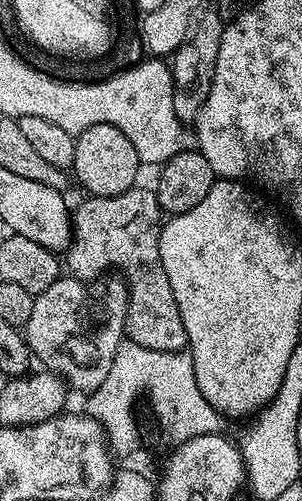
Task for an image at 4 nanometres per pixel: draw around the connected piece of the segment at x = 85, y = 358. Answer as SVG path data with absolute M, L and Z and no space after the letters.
M59 277L51 285L47 285L47 289L43 289L43 293L33 296L31 317L27 317L23 328L27 345L37 358L38 364L43 365L44 370L51 371L64 379L72 390L74 387L77 391L92 393L96 387L103 385L103 381L111 369L111 360L115 358L115 349L119 349L121 340L126 338L125 318L129 304L129 291L125 287L124 279L109 278L104 280L104 282L106 281L105 292L102 295L88 291L85 288L88 286L82 280Z

